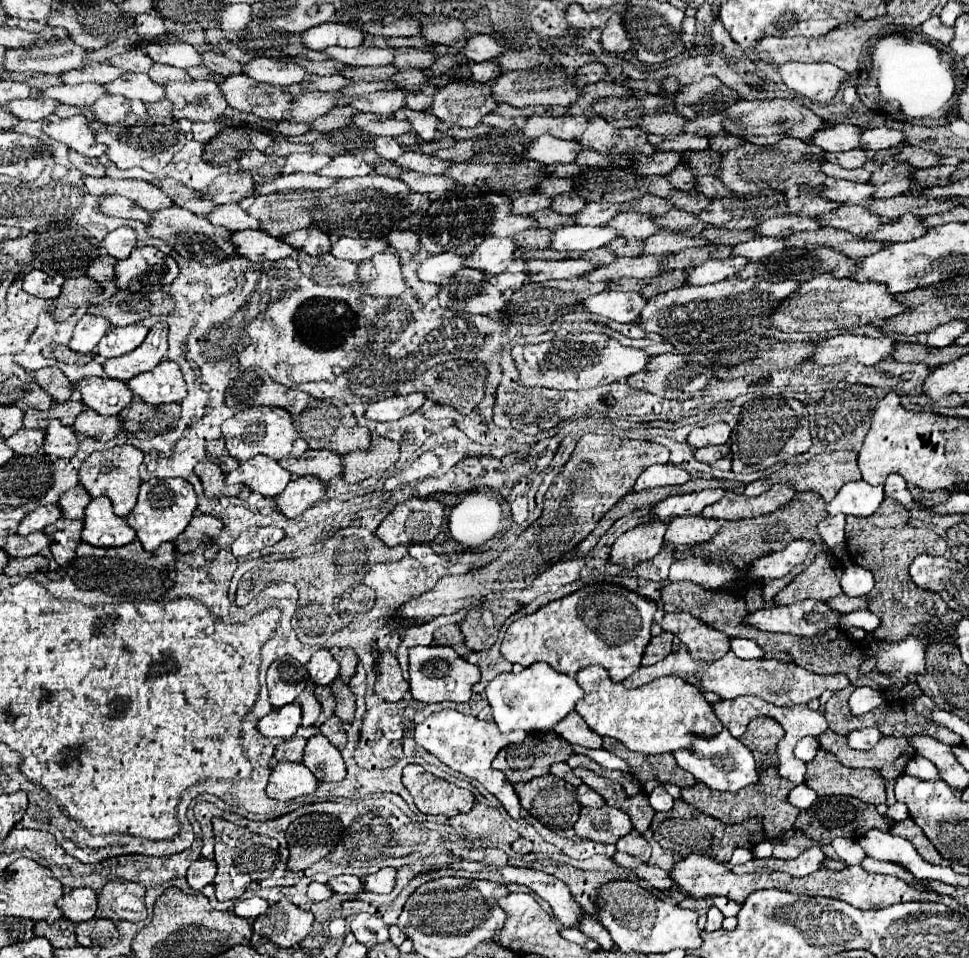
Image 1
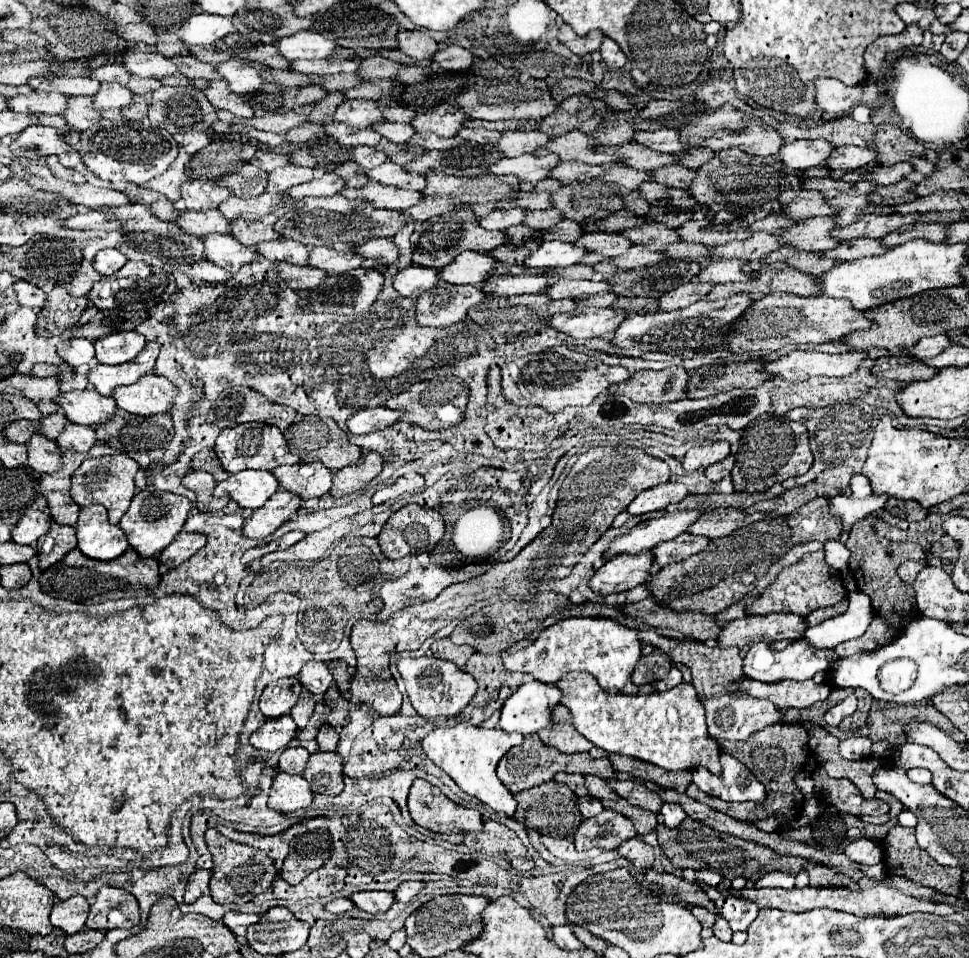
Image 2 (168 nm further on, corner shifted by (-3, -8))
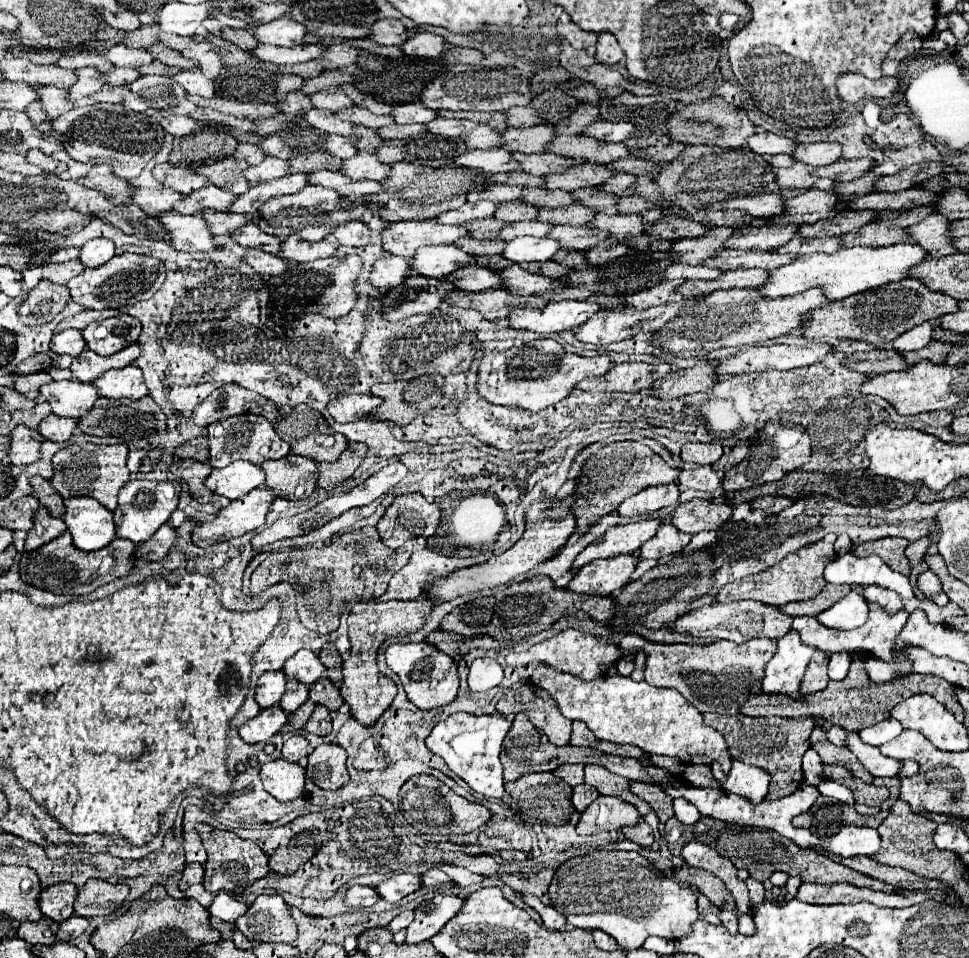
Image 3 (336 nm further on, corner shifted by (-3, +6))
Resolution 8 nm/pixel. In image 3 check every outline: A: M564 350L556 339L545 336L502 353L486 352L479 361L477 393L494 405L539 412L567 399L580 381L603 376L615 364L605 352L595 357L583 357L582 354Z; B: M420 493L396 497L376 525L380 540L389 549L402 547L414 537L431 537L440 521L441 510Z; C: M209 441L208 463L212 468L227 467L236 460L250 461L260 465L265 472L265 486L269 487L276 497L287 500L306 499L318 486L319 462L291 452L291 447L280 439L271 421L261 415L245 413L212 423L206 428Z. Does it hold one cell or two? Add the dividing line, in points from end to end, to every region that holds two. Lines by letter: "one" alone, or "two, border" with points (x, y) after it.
A: one
B: one
C: two, border (290, 452), (278, 458), (266, 459), (259, 464)

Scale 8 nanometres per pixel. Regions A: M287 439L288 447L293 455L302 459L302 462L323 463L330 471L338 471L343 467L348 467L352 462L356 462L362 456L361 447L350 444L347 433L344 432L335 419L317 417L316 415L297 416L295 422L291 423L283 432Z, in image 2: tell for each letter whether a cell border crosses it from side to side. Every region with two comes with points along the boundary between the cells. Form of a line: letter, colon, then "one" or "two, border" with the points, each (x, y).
A: one

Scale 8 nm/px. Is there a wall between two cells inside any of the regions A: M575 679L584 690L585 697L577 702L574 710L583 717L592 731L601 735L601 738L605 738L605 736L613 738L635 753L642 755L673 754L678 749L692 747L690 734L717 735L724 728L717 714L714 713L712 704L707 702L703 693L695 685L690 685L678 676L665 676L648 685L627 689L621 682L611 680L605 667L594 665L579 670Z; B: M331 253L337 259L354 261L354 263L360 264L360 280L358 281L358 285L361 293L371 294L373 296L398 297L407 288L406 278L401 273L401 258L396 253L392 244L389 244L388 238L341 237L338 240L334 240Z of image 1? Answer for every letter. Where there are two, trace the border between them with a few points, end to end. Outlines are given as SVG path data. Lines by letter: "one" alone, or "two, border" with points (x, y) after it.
A: one
B: two, border (395, 252), (388, 251), (374, 254), (360, 264)

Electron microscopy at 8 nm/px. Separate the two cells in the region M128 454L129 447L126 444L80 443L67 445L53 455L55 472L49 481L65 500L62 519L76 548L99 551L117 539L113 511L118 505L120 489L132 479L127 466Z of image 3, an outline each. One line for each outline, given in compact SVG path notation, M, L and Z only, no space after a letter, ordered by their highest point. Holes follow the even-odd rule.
M80 443L67 445L53 455L54 476L49 479L62 498L79 496L94 497L101 505L114 511L118 505L120 489L132 479L127 460L129 447L126 444L95 445Z
M79 496L65 499L65 513L62 515L68 532L71 533L73 544L84 551L99 551L117 539L116 524L113 511L101 505L94 497Z

